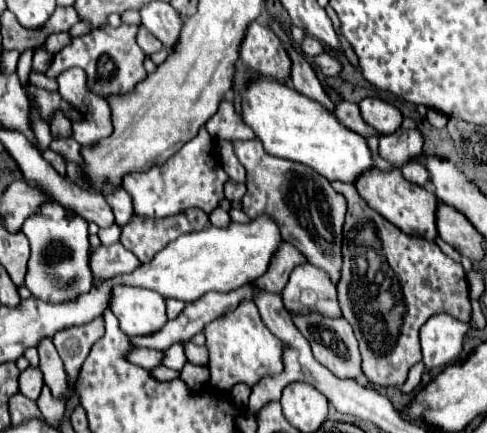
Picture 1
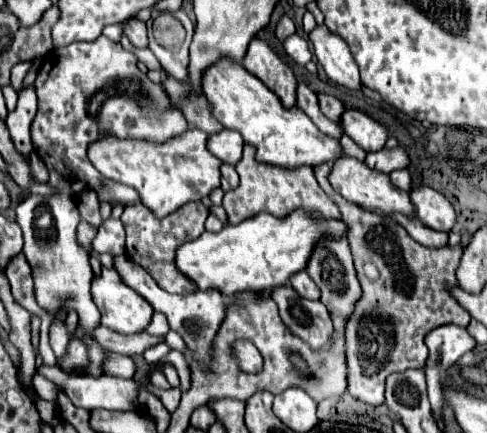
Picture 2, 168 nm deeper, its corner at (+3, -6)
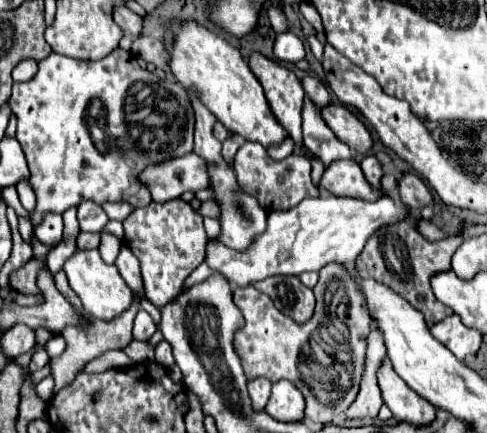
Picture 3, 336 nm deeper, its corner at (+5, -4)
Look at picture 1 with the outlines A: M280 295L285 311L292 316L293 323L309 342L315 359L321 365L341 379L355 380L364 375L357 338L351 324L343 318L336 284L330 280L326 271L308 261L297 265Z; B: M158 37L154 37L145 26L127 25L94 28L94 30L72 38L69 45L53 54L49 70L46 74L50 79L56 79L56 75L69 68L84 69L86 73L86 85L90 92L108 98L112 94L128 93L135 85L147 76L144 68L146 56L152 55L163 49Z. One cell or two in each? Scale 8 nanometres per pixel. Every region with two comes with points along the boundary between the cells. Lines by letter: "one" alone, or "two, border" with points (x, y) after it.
A: two, border (292, 316), (301, 313), (318, 313), (323, 317), (342, 318)
B: two, border (140, 26), (136, 32), (136, 42), (146, 55)

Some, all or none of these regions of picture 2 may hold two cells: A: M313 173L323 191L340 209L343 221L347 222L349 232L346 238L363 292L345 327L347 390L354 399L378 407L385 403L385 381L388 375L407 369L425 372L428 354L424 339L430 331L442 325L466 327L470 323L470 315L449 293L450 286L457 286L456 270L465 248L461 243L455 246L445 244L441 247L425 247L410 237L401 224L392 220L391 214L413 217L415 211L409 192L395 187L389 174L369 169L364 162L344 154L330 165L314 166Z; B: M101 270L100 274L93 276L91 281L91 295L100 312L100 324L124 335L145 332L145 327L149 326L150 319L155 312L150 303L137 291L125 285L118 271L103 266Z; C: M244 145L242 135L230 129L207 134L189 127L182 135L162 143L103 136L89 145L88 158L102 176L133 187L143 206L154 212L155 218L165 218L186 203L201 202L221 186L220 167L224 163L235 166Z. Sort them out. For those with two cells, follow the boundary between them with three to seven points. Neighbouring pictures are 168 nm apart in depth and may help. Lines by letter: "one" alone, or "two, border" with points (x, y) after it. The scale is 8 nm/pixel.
A: two, border (330, 165), (326, 178), (339, 194), (365, 209), (389, 217)
B: one
C: two, border (208, 134), (207, 148), (223, 163)

